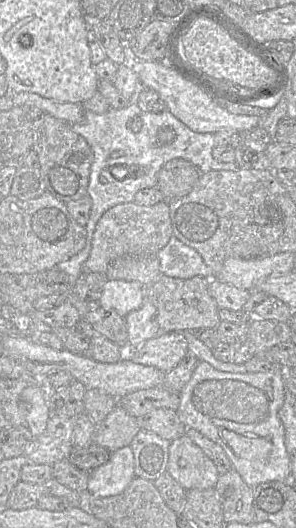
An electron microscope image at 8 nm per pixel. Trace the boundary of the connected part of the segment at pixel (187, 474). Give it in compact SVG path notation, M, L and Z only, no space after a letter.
M186 435L170 442L167 473L186 491L214 488L220 475L214 462Z

